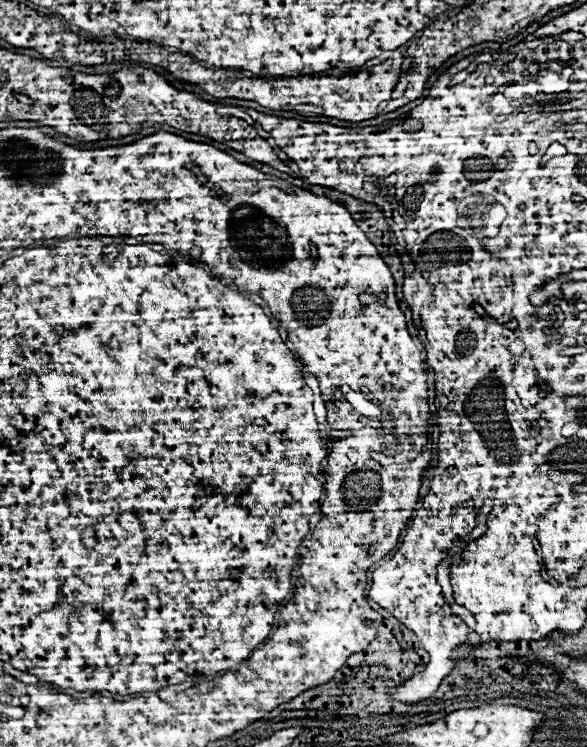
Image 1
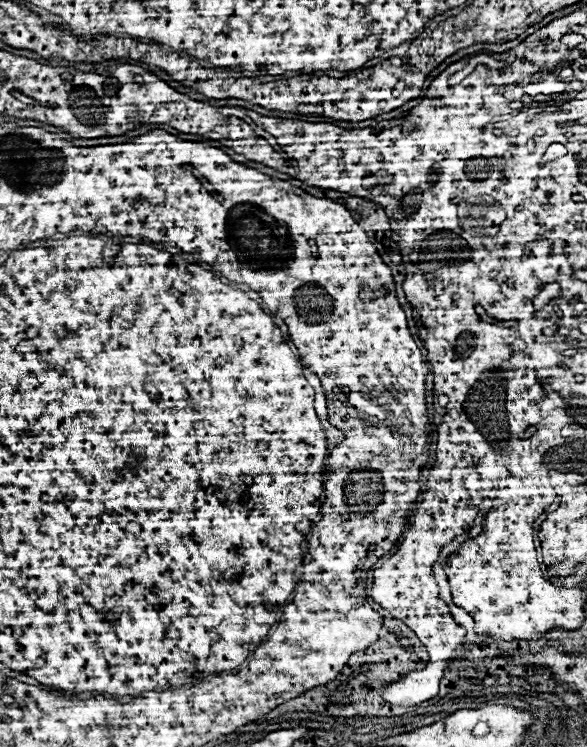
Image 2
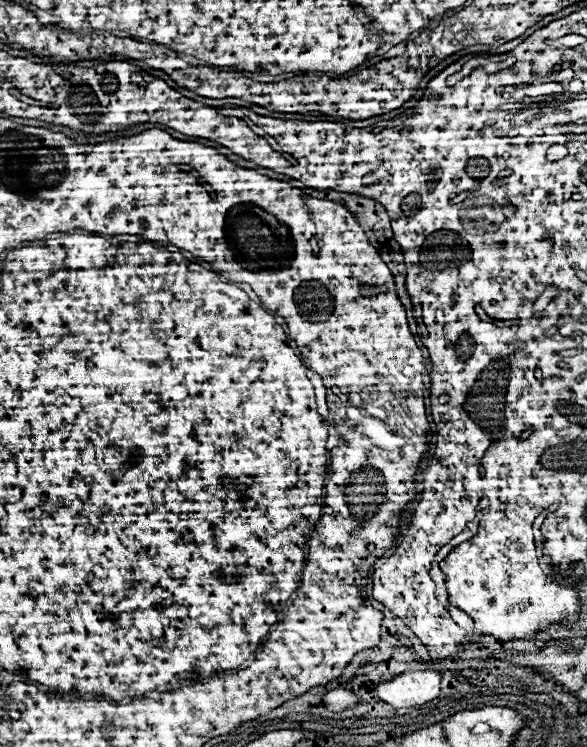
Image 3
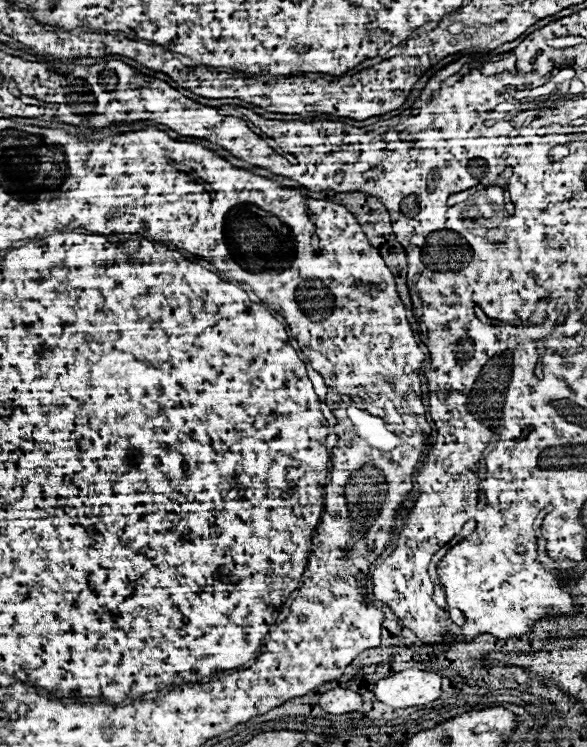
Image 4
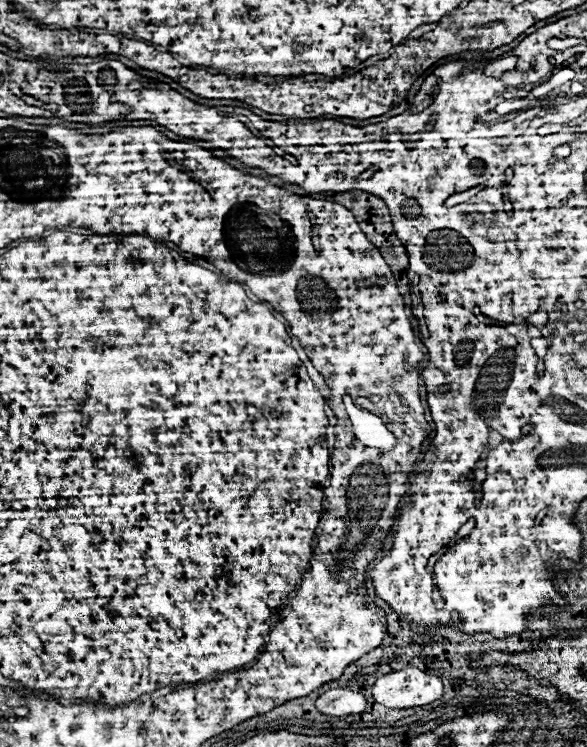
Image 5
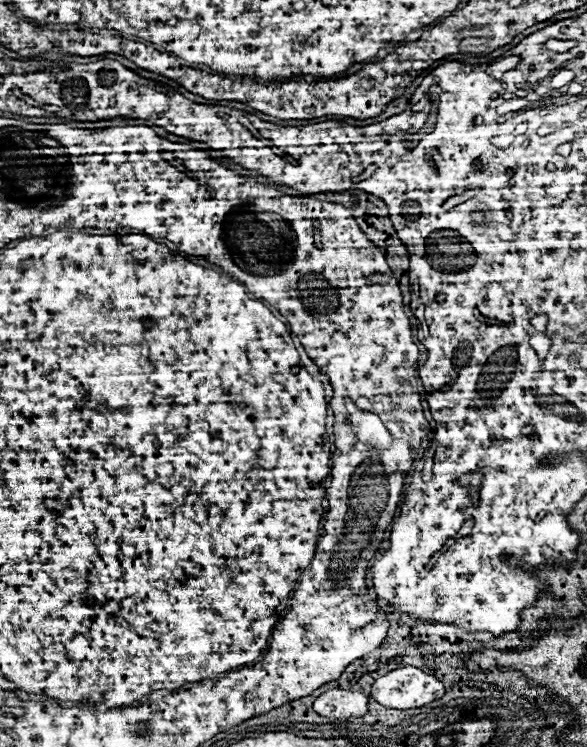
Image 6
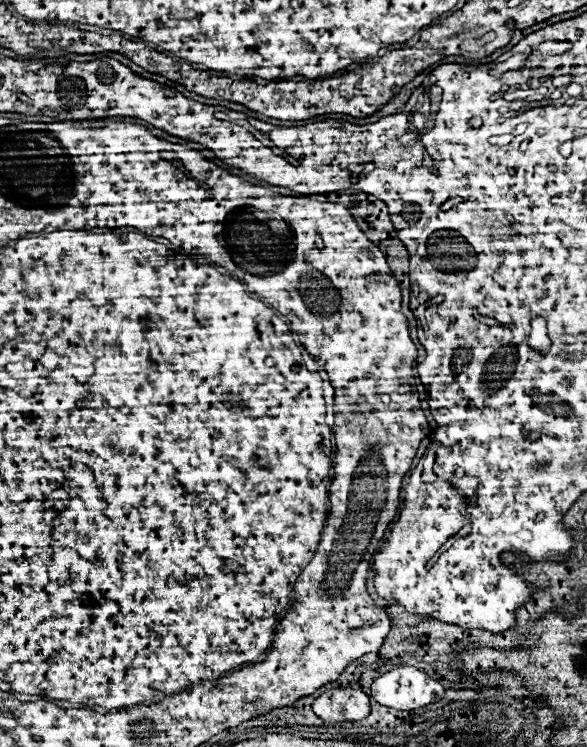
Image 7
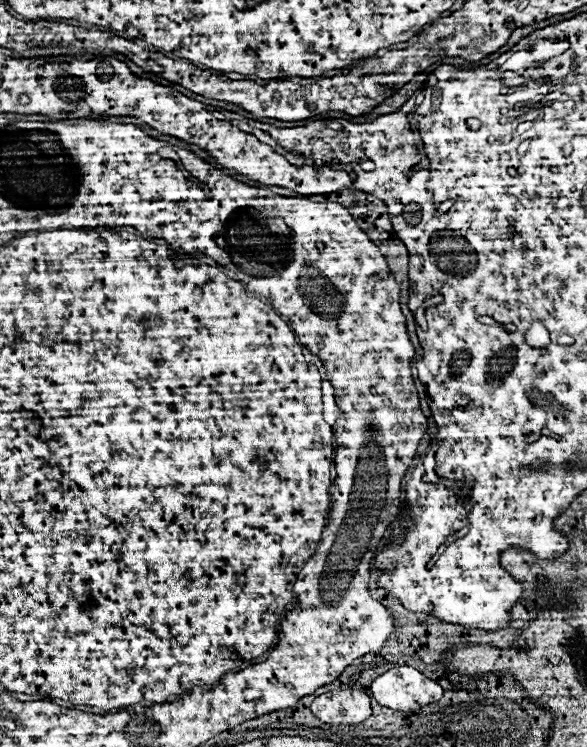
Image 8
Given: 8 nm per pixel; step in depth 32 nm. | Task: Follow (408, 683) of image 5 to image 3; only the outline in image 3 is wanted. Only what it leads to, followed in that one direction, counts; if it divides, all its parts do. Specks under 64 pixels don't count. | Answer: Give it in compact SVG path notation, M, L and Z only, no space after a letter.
M433 668L427 670L410 670L378 686L378 696L394 706L408 708L426 704L440 694L441 671Z

